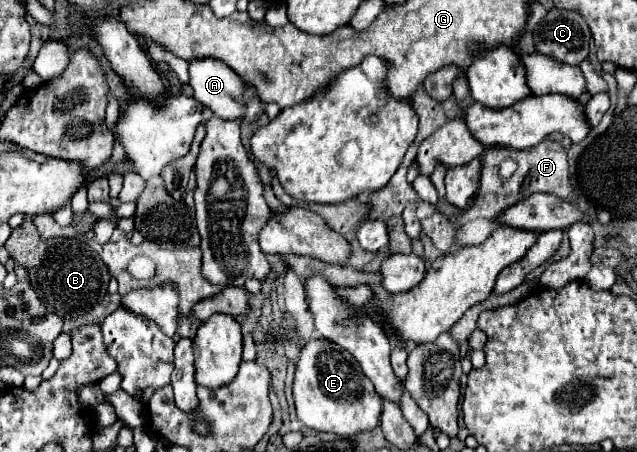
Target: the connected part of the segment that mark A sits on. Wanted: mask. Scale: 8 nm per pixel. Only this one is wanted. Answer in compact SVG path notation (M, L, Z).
M190 61L190 85L194 97L216 117L232 121L244 117L244 81L222 61Z

